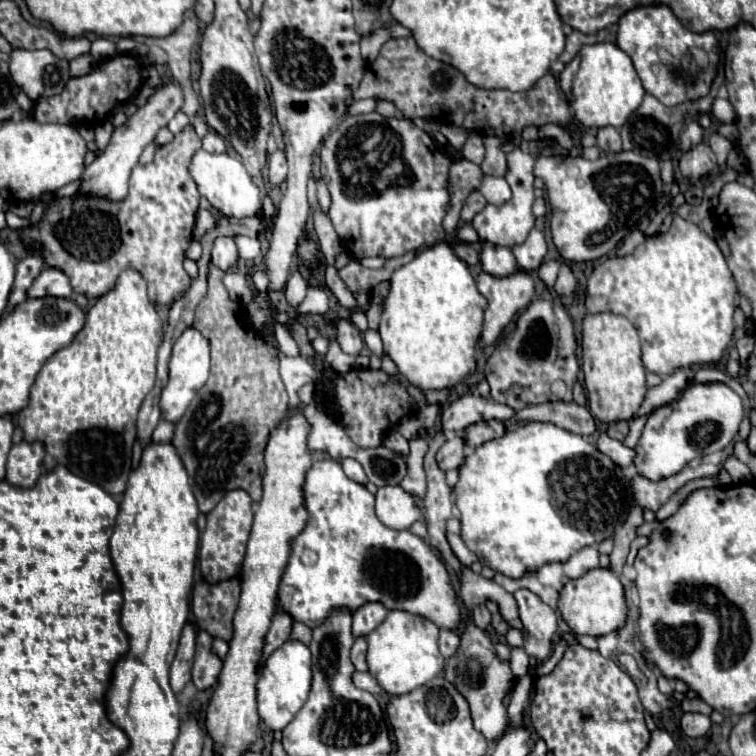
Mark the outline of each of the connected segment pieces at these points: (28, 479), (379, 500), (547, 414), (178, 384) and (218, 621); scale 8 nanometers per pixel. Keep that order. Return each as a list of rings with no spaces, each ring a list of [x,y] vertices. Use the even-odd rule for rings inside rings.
[[[20,442],[14,444],[8,462],[6,462],[6,478],[8,484],[20,484],[20,488],[32,488],[42,474],[44,448],[40,442]]]
[[[382,486],[376,492],[376,516],[392,530],[406,530],[424,518],[424,506],[418,496],[400,486]]]
[[[546,402],[538,406],[526,406],[516,414],[516,418],[524,420],[538,420],[538,422],[552,422],[568,432],[590,436],[596,430],[594,416],[586,406],[578,406],[576,402]]]
[[[186,328],[184,334],[176,340],[170,358],[170,380],[160,394],[160,410],[162,416],[170,422],[178,422],[186,412],[188,404],[196,396],[196,392],[204,386],[210,370],[210,344],[196,328]]]
[[[232,578],[218,584],[196,582],[192,592],[192,614],[196,626],[214,638],[232,638],[232,616],[240,596],[240,580]]]

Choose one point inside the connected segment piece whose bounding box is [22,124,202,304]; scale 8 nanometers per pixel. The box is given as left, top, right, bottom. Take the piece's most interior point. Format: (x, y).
(92, 240)

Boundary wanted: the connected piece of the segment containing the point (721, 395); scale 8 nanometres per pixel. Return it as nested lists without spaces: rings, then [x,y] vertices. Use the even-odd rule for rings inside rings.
[[[690,384],[670,406],[658,408],[646,422],[636,446],[636,470],[648,480],[662,480],[678,474],[690,460],[724,450],[738,434],[744,418],[740,396],[726,384]]]

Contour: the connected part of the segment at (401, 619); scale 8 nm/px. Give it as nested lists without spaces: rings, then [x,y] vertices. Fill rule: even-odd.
[[[390,610],[386,620],[366,636],[368,672],[376,678],[384,692],[392,696],[408,694],[442,672],[444,658],[438,650],[438,632],[440,628],[428,618],[404,610]]]

